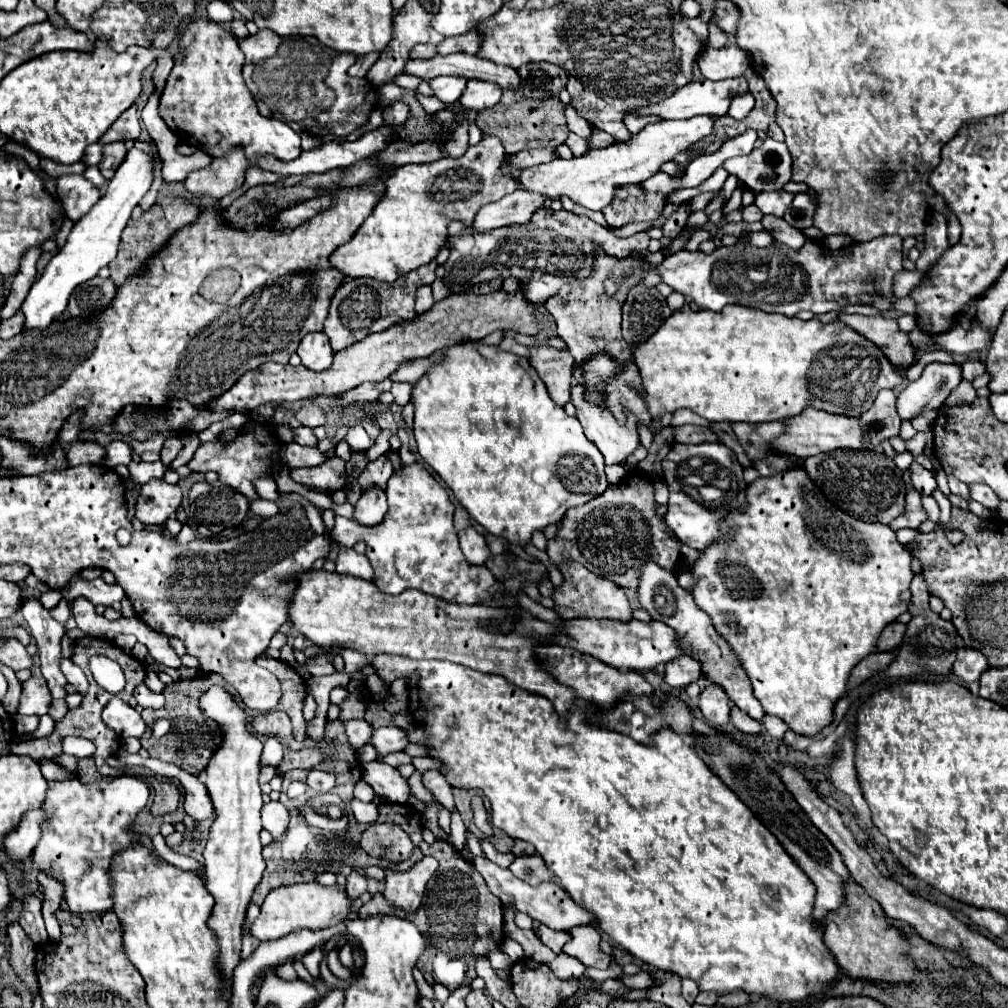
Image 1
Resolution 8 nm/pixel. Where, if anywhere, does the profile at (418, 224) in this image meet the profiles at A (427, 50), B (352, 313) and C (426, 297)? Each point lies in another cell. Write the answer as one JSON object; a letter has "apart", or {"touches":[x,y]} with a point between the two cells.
{"A":"apart","B":{"touches":[397,277]},"C":"apart"}

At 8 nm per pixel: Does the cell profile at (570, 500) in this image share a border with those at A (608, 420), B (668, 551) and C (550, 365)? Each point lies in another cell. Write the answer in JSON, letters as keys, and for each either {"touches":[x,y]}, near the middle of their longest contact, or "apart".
{"A":{"touches":[590,440]},"B":{"touches":[582,504]},"C":{"touches":[544,383]}}

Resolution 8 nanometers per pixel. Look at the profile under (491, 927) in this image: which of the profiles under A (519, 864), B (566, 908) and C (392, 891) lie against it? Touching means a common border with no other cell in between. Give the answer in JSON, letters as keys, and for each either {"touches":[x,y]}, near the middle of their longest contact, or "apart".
{"A":"apart","B":{"touches":[486,883]},"C":{"touches":[421,899]}}

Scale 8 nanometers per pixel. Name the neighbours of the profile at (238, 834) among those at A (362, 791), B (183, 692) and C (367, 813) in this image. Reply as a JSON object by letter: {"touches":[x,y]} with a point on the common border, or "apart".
{"A":"apart","B":{"touches":[213,722]},"C":"apart"}

